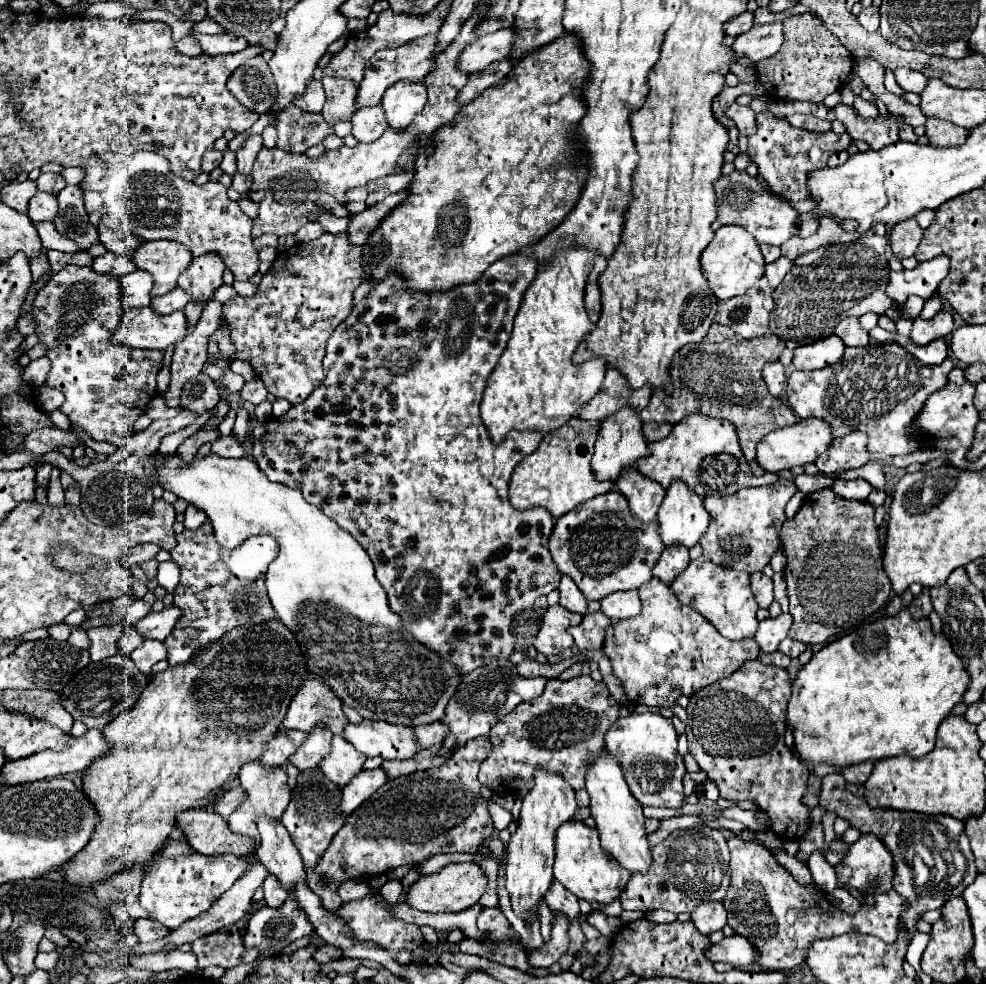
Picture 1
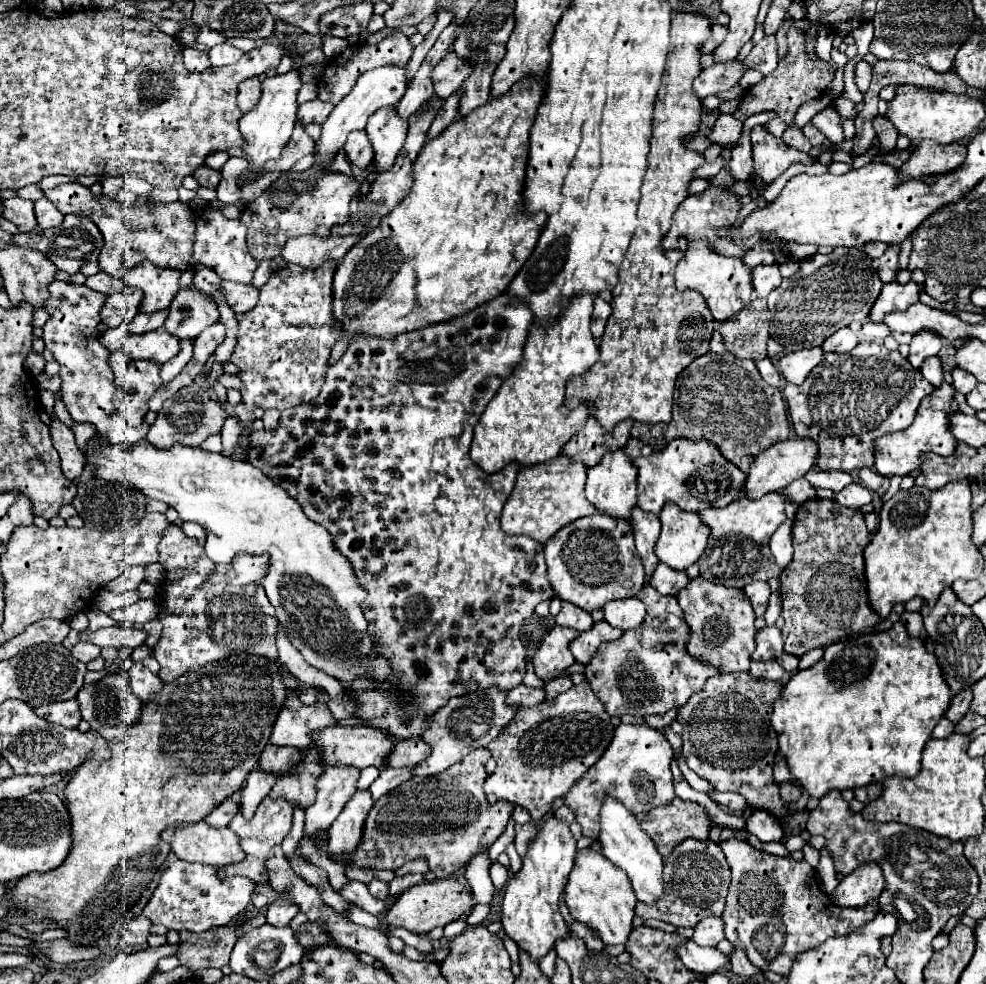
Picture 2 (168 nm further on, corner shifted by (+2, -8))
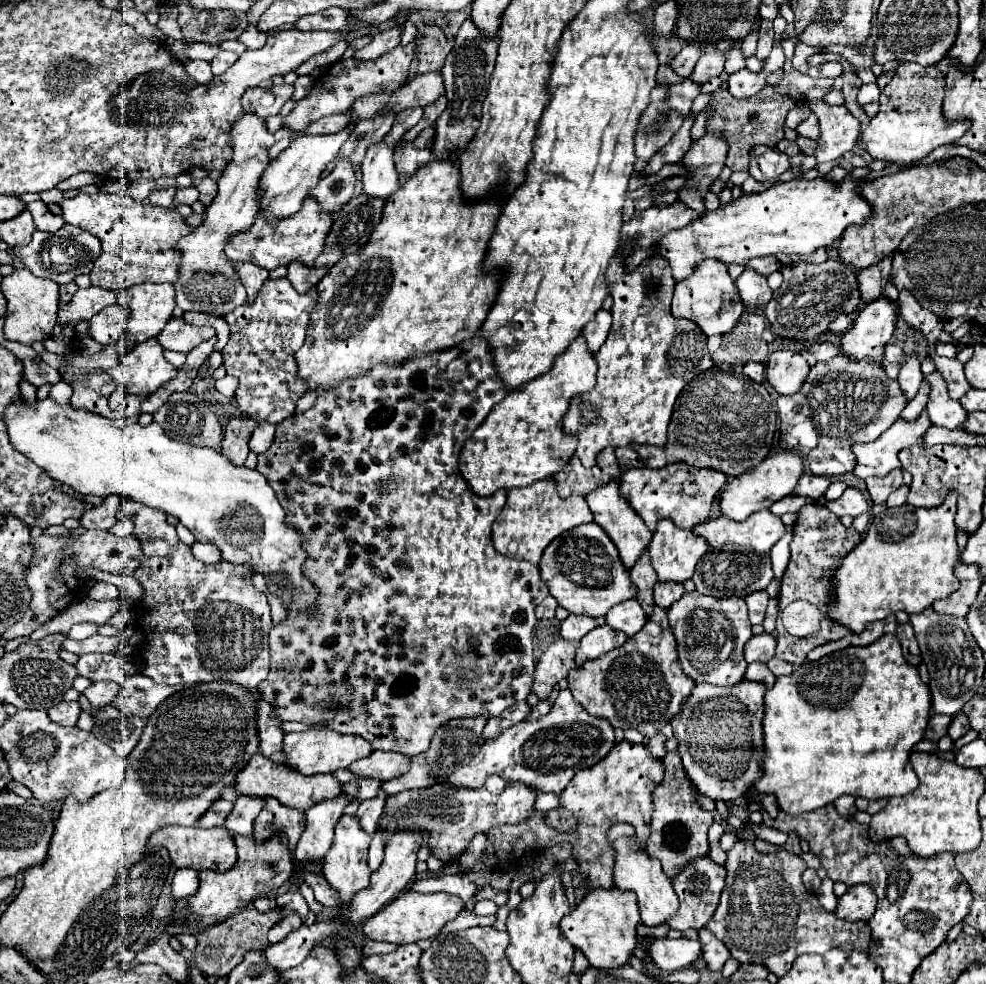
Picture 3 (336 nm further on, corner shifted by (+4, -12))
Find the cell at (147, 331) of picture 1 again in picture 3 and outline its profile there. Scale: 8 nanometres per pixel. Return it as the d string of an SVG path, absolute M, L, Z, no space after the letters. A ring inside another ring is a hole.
M152 339L136 345L132 353L124 355L120 365L110 373L120 389L132 395L146 395L154 387L176 375L176 369L164 359L162 345Z

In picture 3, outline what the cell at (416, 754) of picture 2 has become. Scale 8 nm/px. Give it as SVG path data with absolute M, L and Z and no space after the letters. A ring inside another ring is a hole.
M374 751L372 755L354 761L348 771L356 777L372 777L380 781L388 781L394 777L400 777L408 771L410 757L400 757L400 753L388 753L388 751Z

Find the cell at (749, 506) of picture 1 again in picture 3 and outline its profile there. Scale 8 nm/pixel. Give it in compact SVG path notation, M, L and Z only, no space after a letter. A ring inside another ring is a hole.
M768 509L754 513L748 521L728 521L728 517L716 517L706 523L696 525L694 535L704 537L708 543L706 555L698 561L696 573L692 577L696 591L710 597L746 597L754 591L766 589L774 579L770 567L770 549L786 533L784 523L772 515Z

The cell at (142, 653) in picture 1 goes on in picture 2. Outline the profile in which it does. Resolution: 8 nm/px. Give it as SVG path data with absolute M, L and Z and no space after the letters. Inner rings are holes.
M134 663L132 667L130 667L130 671L128 671L128 675L130 675L130 679L132 679L132 683L130 683L130 687L132 687L132 691L134 691L134 695L140 699L140 701L150 701L150 699L154 699L154 695L162 689L162 681L158 679L158 675L154 675L148 667L144 667L142 663Z

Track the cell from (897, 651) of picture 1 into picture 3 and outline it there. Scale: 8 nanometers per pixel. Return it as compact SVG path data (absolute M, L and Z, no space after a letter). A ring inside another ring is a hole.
M884 635L878 641L874 641L868 647L848 647L836 653L830 653L818 661L806 661L800 667L794 667L794 671L790 675L778 677L774 687L766 691L764 695L764 719L762 719L762 729L764 729L764 761L762 761L762 777L756 779L752 783L752 789L758 795L774 795L776 797L776 805L780 811L788 813L788 815L802 815L802 813L810 813L816 811L828 803L834 803L838 797L842 795L852 795L852 797L864 797L864 799L882 799L882 797L894 797L894 795L908 795L918 787L918 777L910 765L910 751L912 745L916 745L918 741L922 741L924 737L924 729L928 725L928 717L930 717L930 693L928 687L922 683L918 669L908 665L908 663L900 663L904 661L902 653L900 653L900 643L896 641L896 635Z

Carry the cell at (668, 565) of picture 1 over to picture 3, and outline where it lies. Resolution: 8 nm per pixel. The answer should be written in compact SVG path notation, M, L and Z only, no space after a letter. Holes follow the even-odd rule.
M656 583L654 601L656 601L656 605L662 607L662 609L668 609L668 607L670 607L674 601L678 601L682 595L684 595L684 587L682 587L682 585L676 585L676 583L660 585L660 583Z

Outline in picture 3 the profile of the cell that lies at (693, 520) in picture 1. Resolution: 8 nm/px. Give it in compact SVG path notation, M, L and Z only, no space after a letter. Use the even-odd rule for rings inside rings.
M672 521L658 523L648 547L650 561L662 583L684 583L692 577L696 563L706 553L706 541L690 529L680 529Z

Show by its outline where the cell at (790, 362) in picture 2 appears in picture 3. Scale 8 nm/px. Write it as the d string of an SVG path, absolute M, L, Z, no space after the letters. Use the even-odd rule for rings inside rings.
M774 351L766 363L766 379L778 395L794 395L808 377L808 363L796 351Z

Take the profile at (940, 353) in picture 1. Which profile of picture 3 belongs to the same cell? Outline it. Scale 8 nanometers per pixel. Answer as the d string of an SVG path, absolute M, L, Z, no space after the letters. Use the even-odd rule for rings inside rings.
M923 380L921 383L921 388L918 391L918 395L904 407L904 411L900 413L900 417L902 419L906 419L906 421L912 421L912 419L918 419L920 417L920 413L924 411L924 405L928 403L930 393L930 385L926 380Z

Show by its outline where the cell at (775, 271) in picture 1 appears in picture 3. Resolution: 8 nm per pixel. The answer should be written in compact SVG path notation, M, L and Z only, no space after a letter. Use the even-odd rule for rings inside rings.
M746 267L744 273L738 277L736 281L738 293L744 301L744 305L748 307L762 307L770 301L772 297L772 289L766 283L766 277L762 277L758 271Z

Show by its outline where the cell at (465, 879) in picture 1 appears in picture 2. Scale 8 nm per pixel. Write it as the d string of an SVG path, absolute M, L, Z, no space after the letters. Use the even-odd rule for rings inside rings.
M436 879L432 883L420 883L410 889L406 889L398 901L388 909L384 921L386 925L398 925L412 933L428 933L436 927L444 927L450 921L464 919L474 907L474 897L470 893L470 887L460 883L458 879Z

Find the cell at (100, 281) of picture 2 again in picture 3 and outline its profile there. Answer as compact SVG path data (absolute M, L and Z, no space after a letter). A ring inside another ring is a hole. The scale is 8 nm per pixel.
M88 287L88 289L78 289L72 297L70 303L60 305L58 309L58 323L80 323L88 321L92 315L100 313L104 307L116 303L116 293L100 289L100 287Z

